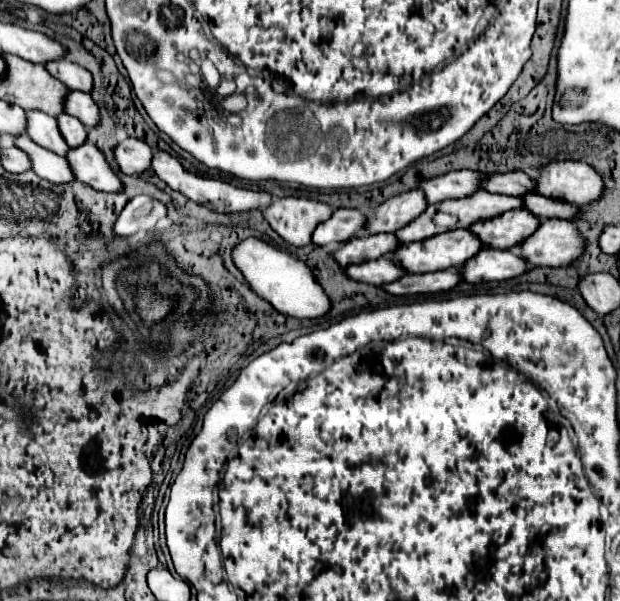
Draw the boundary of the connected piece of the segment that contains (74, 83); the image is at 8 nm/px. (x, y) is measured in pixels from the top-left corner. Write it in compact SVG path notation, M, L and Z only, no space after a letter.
M56 59L56 61L48 61L44 63L46 71L56 77L58 81L62 81L68 89L78 89L78 91L90 91L92 89L92 75L90 71L82 69L80 65L68 61L68 59Z

